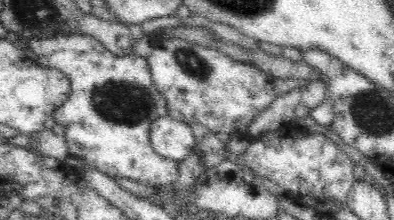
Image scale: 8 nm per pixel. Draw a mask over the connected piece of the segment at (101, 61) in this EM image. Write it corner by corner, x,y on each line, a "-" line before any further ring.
63,35
50,38
32,38
29,41
31,51
39,59
44,68
52,68
62,72
69,81
70,92
67,101
55,108
55,123
64,126
64,136
70,156
81,156
92,168
105,174
118,175
126,179
139,181
144,185
168,185
178,179
178,163
160,157
152,144
148,133
152,121
158,117
168,116
166,99
153,85
147,58
136,54
116,56
108,51
98,40
88,35

